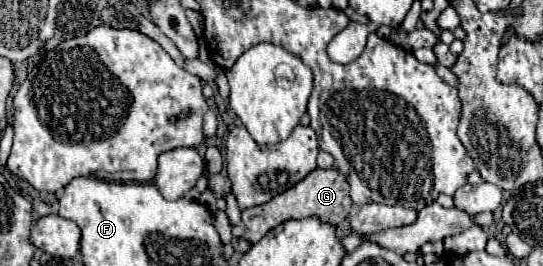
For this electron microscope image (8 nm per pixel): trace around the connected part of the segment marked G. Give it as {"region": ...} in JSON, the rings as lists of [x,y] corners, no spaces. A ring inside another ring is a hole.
{"region":[[[314,169],[304,181],[294,185],[292,189],[276,195],[272,201],[264,205],[256,205],[250,209],[242,211],[242,225],[244,225],[244,239],[250,241],[252,245],[258,243],[270,229],[282,225],[284,221],[290,219],[308,219],[308,217],[318,217],[322,223],[328,225],[338,225],[342,223],[352,209],[352,201],[348,195],[348,181],[340,175],[338,169]]]}

